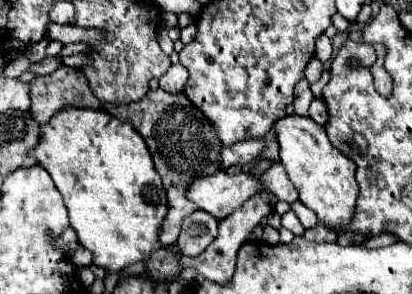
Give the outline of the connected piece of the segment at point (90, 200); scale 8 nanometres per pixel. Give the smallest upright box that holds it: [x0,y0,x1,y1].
[30,109,168,273]

